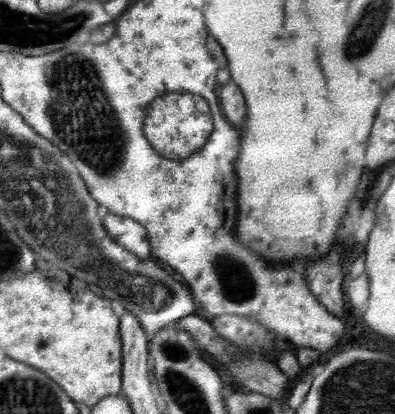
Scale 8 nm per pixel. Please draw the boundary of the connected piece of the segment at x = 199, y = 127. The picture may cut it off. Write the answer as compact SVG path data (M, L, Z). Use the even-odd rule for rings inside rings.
M173 93L149 102L143 124L143 133L151 148L165 159L179 160L201 151L214 128L208 101L200 95Z

